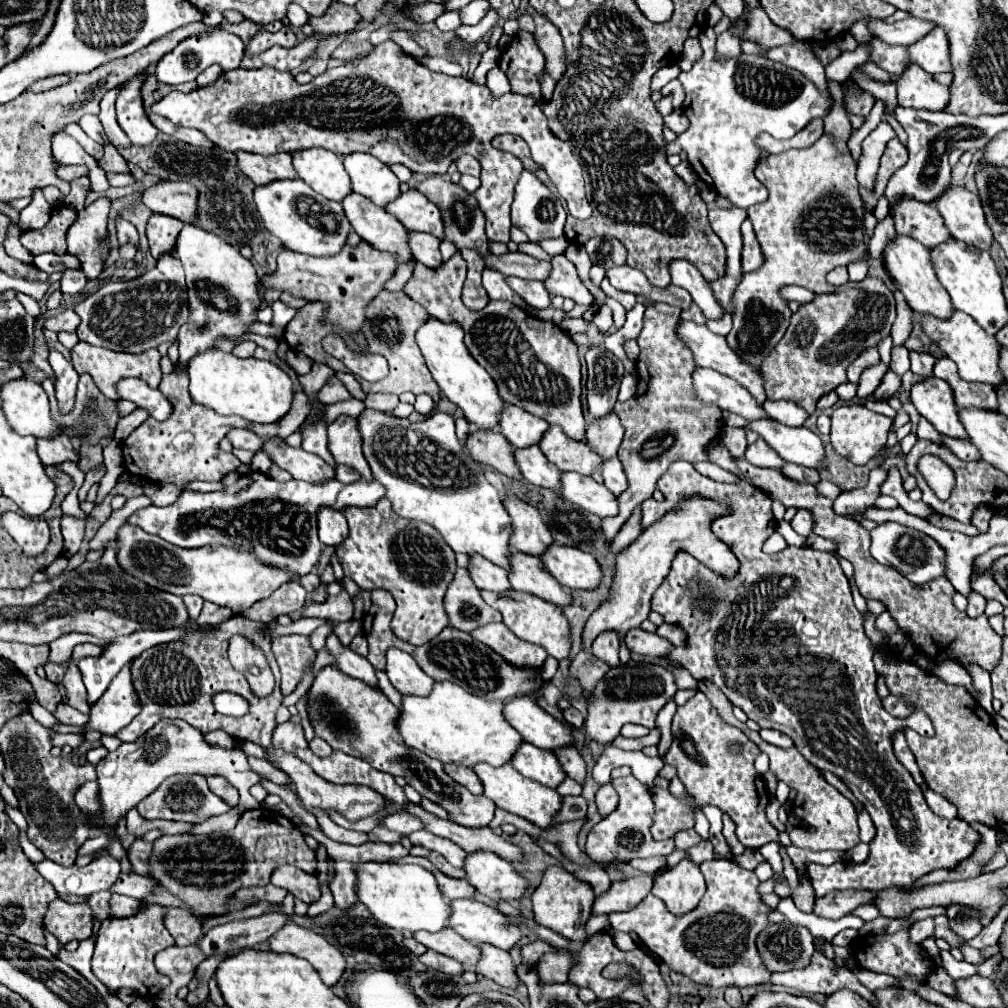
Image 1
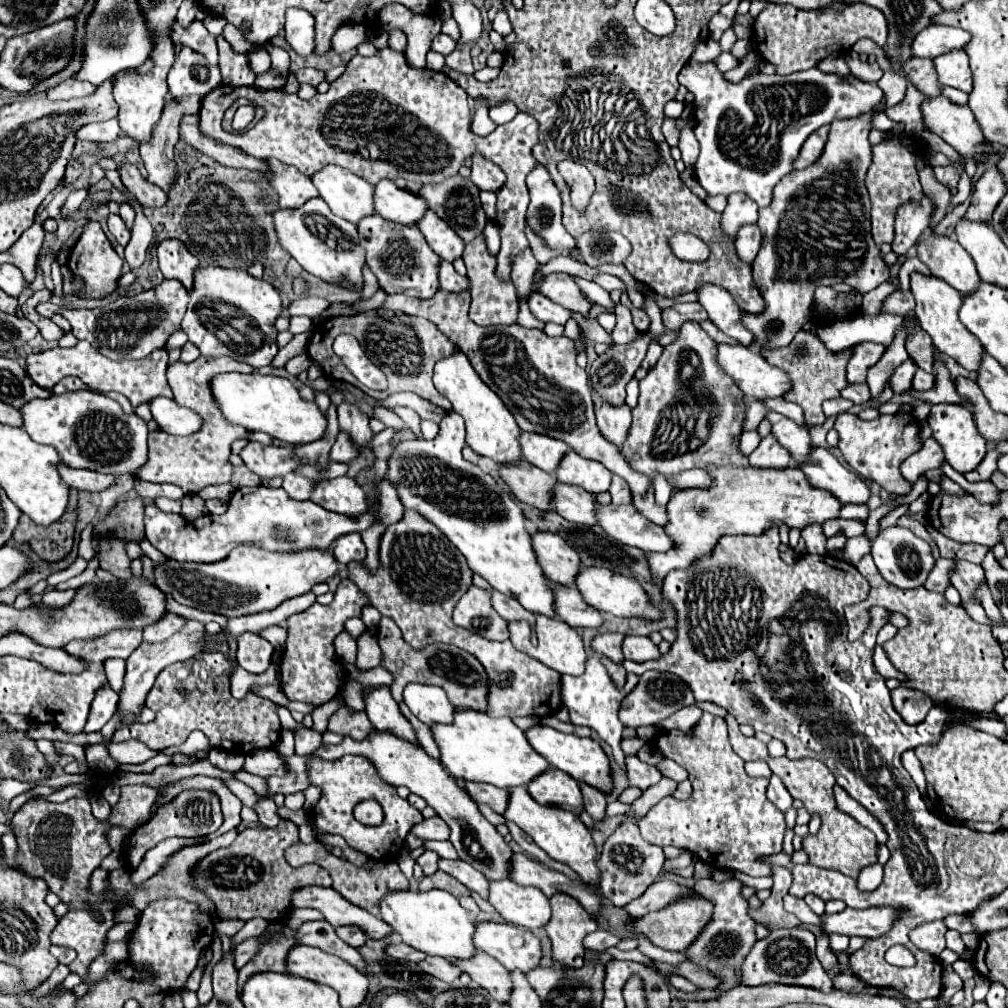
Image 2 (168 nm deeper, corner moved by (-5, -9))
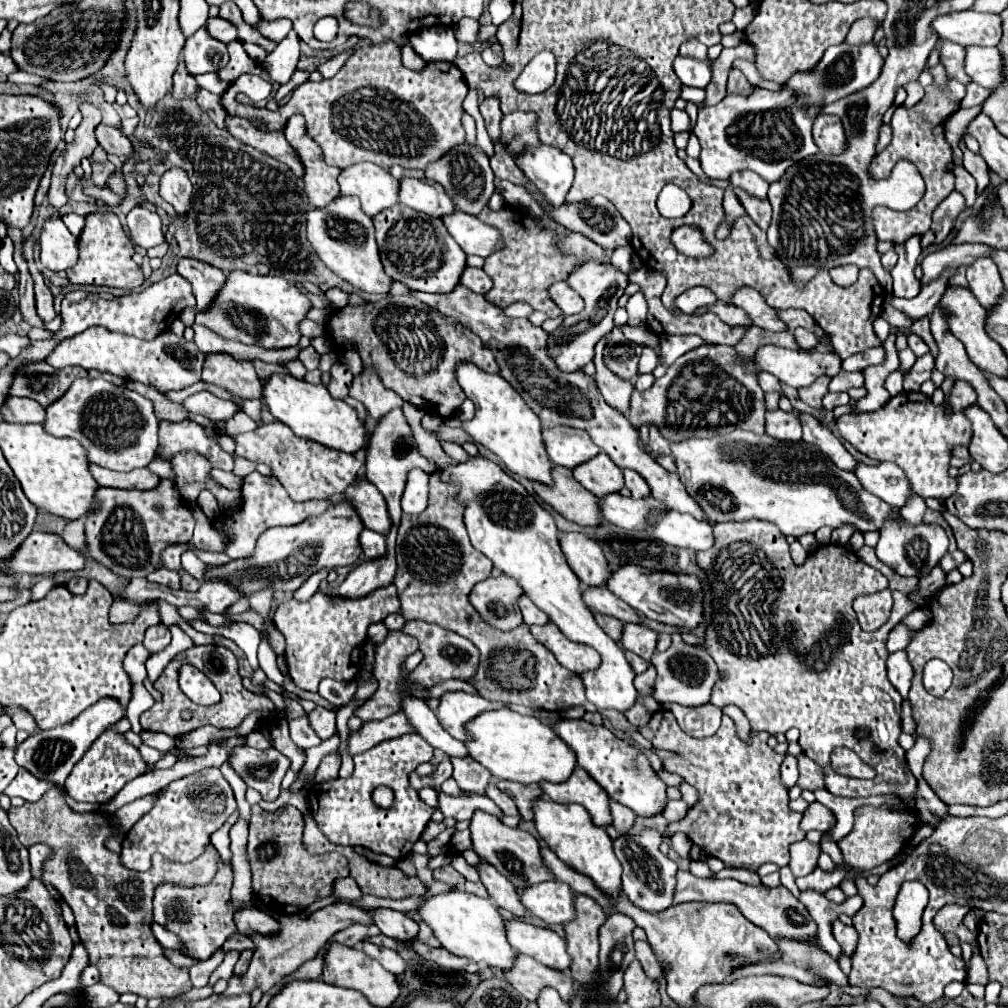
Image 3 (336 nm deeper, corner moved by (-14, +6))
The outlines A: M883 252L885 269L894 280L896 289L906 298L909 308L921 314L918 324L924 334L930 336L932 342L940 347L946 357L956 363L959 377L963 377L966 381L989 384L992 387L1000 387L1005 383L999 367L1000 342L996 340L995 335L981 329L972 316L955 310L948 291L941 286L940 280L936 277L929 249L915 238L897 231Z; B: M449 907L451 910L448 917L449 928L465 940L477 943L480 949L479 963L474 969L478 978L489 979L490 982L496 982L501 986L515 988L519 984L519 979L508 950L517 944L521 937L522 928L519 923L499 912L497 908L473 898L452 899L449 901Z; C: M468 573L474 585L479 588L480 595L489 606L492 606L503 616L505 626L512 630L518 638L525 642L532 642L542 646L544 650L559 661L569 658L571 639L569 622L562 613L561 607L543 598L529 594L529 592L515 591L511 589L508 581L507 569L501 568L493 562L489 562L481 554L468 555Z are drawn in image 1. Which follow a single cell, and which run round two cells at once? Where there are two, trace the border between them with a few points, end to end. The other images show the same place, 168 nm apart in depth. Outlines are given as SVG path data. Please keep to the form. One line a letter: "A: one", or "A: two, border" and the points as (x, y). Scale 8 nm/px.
A: two, border (954, 308), (953, 312), (945, 318), (933, 316), (926, 312), (921, 314)
B: two, border (477, 943), (487, 942), (507, 951)
C: two, border (479, 589), (490, 589), (498, 593), (505, 593), (510, 590)

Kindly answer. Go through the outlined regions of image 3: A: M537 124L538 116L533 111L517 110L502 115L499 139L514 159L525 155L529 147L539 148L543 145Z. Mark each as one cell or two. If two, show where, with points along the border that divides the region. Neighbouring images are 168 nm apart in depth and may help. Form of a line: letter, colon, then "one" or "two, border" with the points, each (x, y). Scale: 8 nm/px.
A: one

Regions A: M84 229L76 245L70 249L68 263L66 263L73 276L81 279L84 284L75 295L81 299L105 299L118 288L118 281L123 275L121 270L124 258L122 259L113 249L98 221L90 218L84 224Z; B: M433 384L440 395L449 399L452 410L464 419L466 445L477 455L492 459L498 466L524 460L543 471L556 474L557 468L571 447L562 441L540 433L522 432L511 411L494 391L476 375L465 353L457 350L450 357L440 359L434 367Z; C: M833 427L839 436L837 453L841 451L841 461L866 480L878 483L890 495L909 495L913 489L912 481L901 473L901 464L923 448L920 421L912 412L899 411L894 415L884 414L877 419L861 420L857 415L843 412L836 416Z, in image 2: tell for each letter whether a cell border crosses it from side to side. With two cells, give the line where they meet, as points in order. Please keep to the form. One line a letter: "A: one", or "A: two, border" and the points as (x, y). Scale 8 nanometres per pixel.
A: one
B: two, border (521, 431), (518, 436), (518, 442), (524, 459)
C: one

